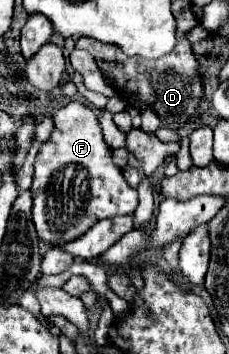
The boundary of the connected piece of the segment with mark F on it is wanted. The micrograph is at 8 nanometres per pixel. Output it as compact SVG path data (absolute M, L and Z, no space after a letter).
M70 102L68 106L56 110L54 114L54 132L40 144L38 156L34 162L34 180L32 180L32 222L38 236L50 246L64 246L66 242L78 238L102 218L114 218L132 214L138 206L138 192L130 188L122 176L122 170L112 160L112 150L102 138L102 128L92 108L82 102Z

